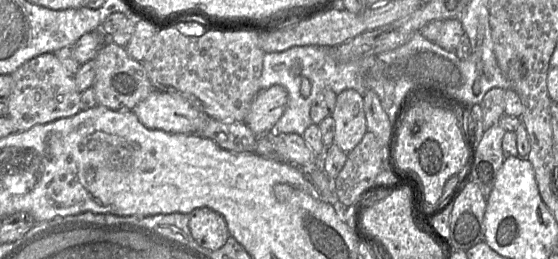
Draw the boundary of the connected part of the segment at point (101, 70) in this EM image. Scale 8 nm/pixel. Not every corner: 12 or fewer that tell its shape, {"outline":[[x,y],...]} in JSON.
{"outline":[[110,40],[91,88],[97,105],[132,110],[153,90],[143,64]]}

